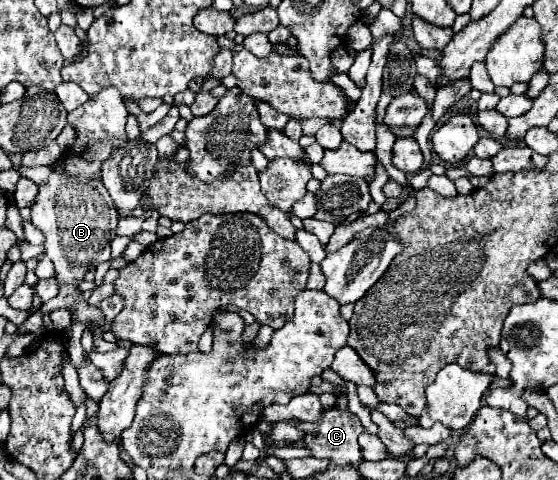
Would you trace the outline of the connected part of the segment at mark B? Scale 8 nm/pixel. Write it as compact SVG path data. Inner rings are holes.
M59 162L51 164L49 182L39 188L39 194L31 208L31 222L45 236L45 254L55 266L55 280L59 284L59 294L29 316L18 330L43 335L46 332L43 315L57 308L67 308L75 316L75 320L81 322L91 332L93 328L103 330L105 328L103 312L81 300L79 284L83 282L83 276L91 264L96 267L111 258L111 240L115 238L117 220L119 220L117 208L101 180L65 176L59 172L61 168L57 164Z

